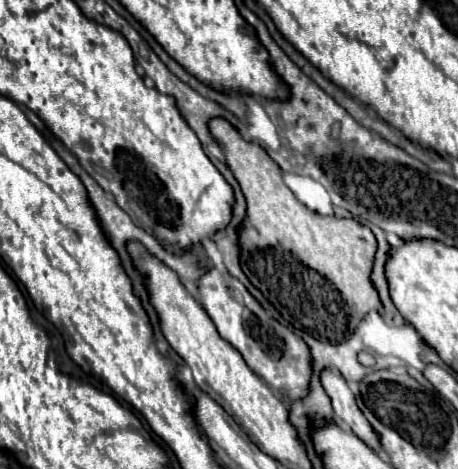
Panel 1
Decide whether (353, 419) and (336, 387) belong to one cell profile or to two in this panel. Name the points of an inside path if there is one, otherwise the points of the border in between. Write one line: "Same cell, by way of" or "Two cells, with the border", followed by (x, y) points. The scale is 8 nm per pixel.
Same cell, by way of (345, 404)

